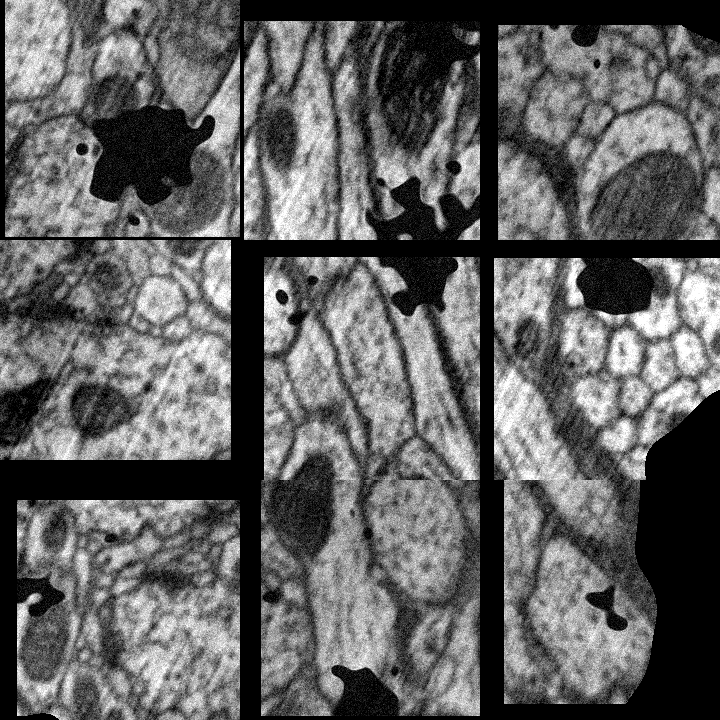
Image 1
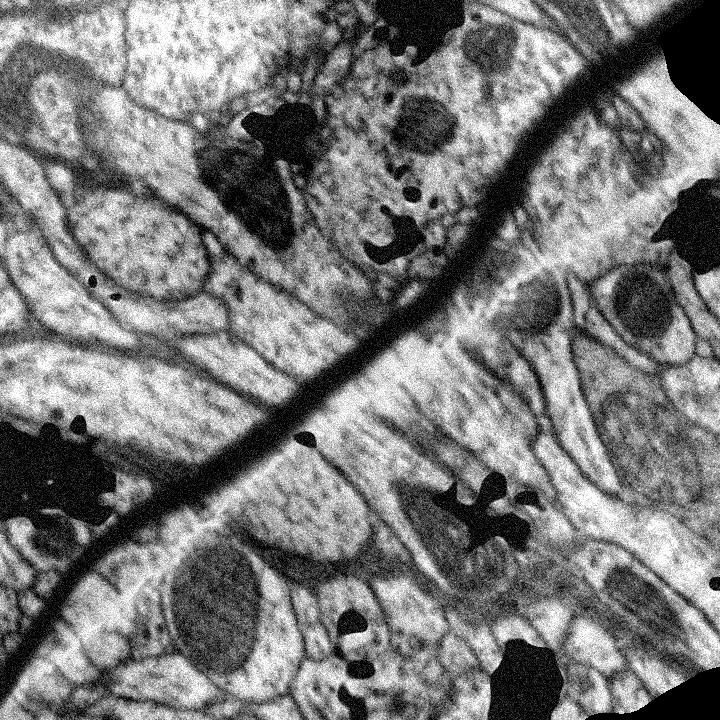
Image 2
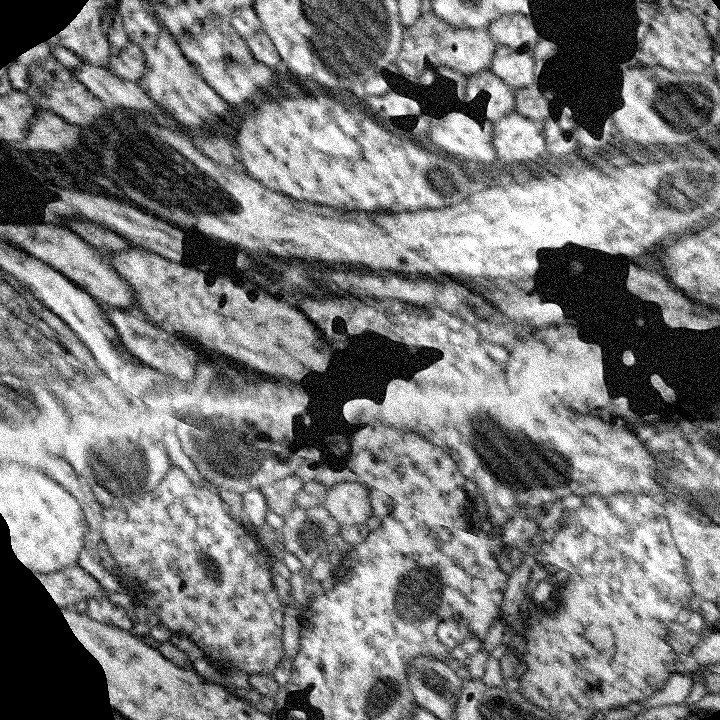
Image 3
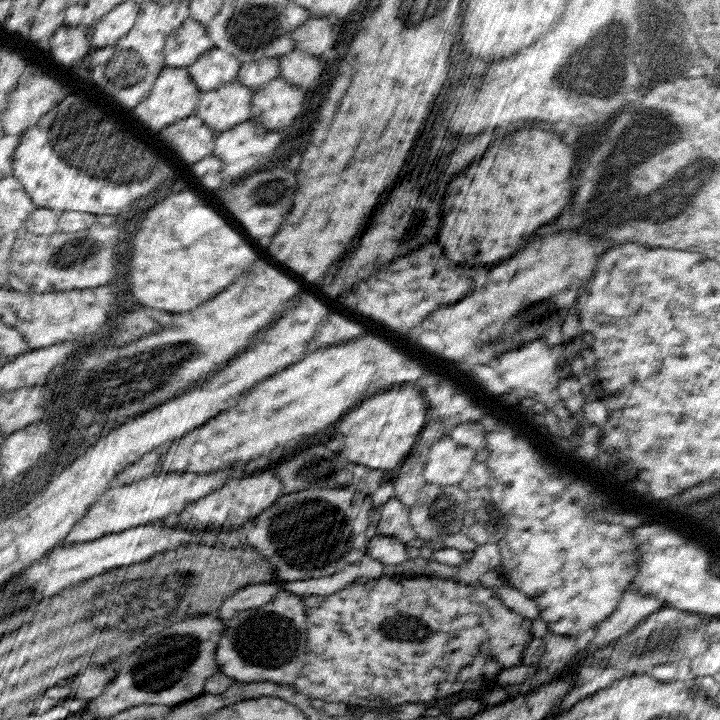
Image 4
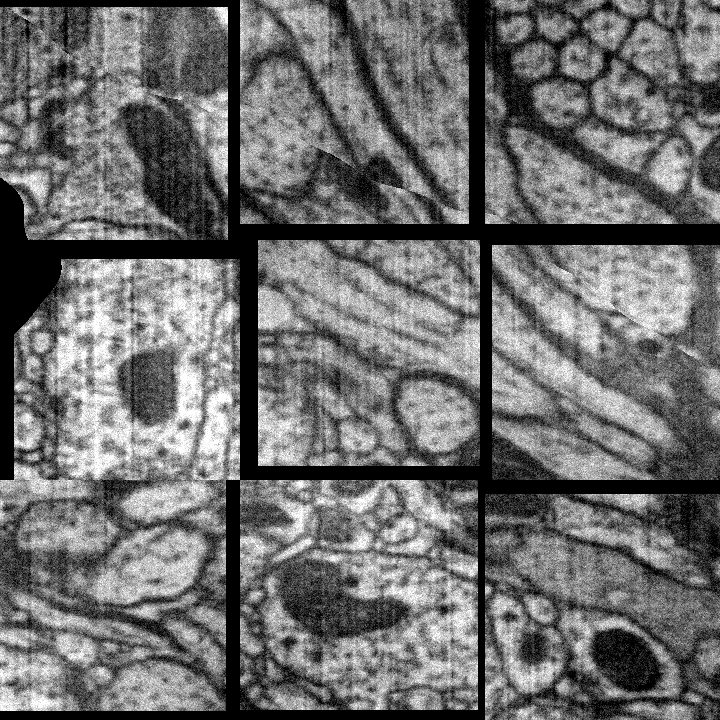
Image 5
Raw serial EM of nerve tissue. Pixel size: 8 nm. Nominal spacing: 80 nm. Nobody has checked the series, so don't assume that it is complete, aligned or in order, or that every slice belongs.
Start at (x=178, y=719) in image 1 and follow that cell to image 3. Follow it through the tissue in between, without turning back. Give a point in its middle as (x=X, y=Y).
(x=675, y=693)

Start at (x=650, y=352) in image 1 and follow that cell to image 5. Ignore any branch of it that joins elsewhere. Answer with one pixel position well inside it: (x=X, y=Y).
(x=607, y=29)

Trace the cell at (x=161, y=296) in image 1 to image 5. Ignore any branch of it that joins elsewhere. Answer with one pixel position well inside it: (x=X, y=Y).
(x=355, y=435)

